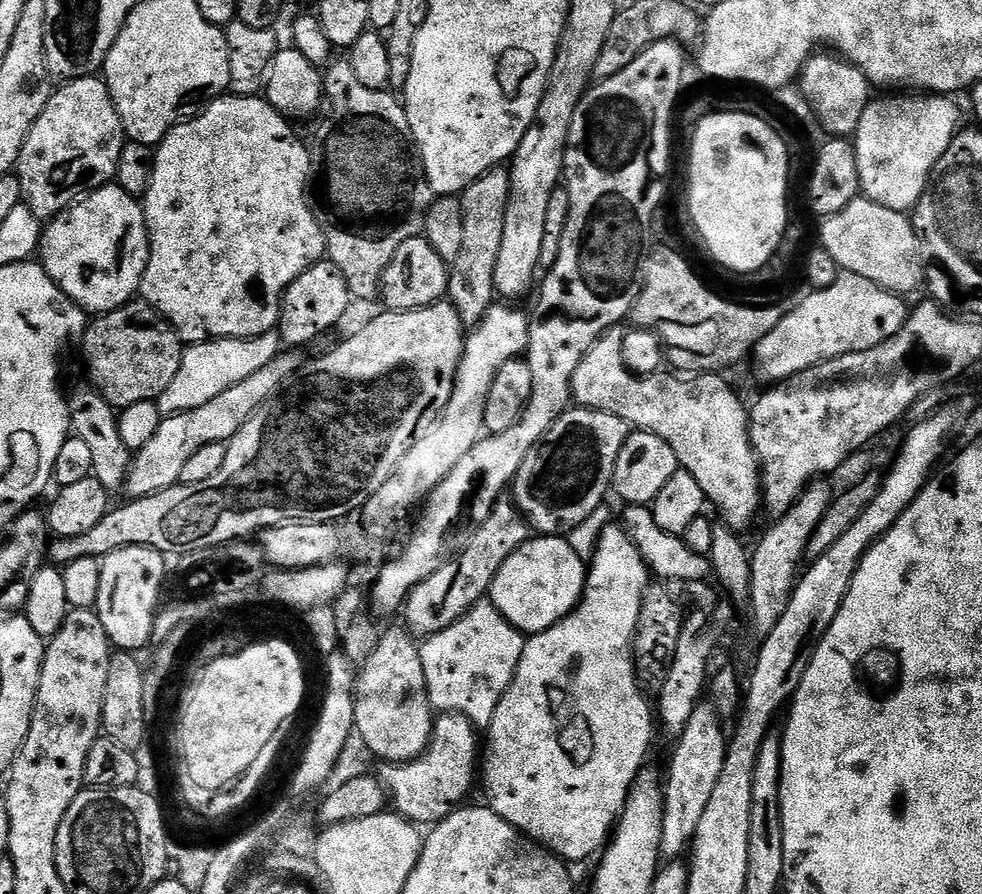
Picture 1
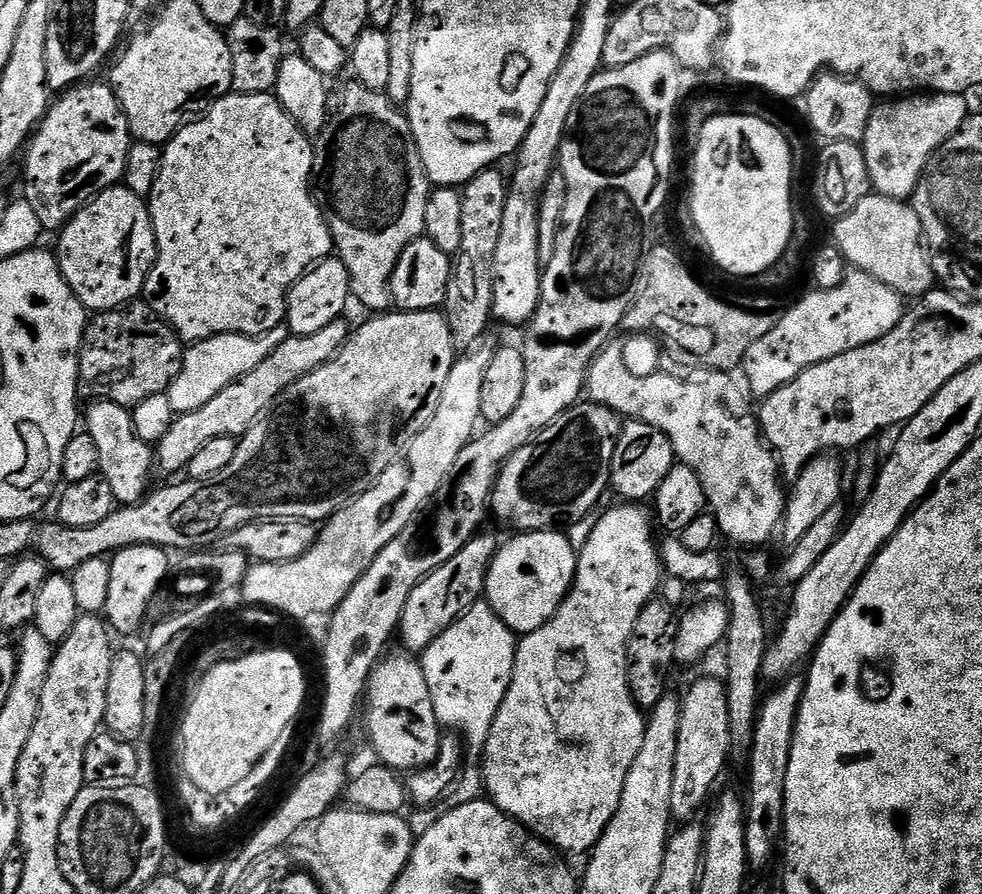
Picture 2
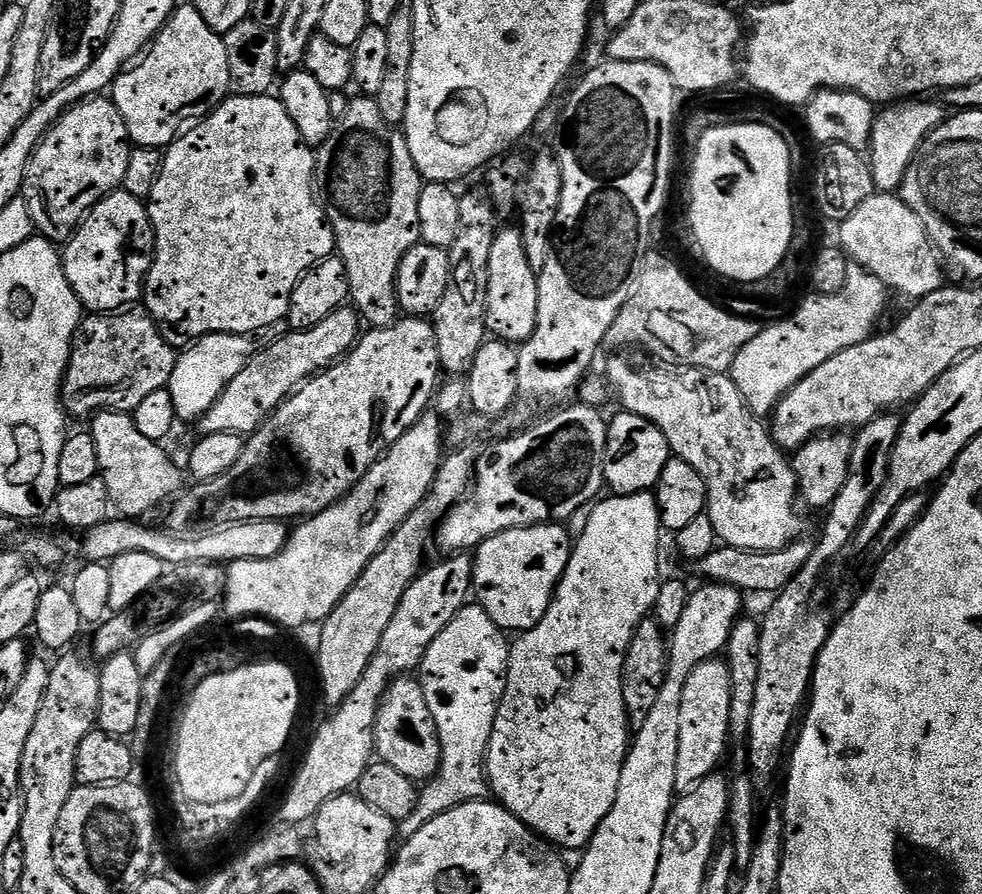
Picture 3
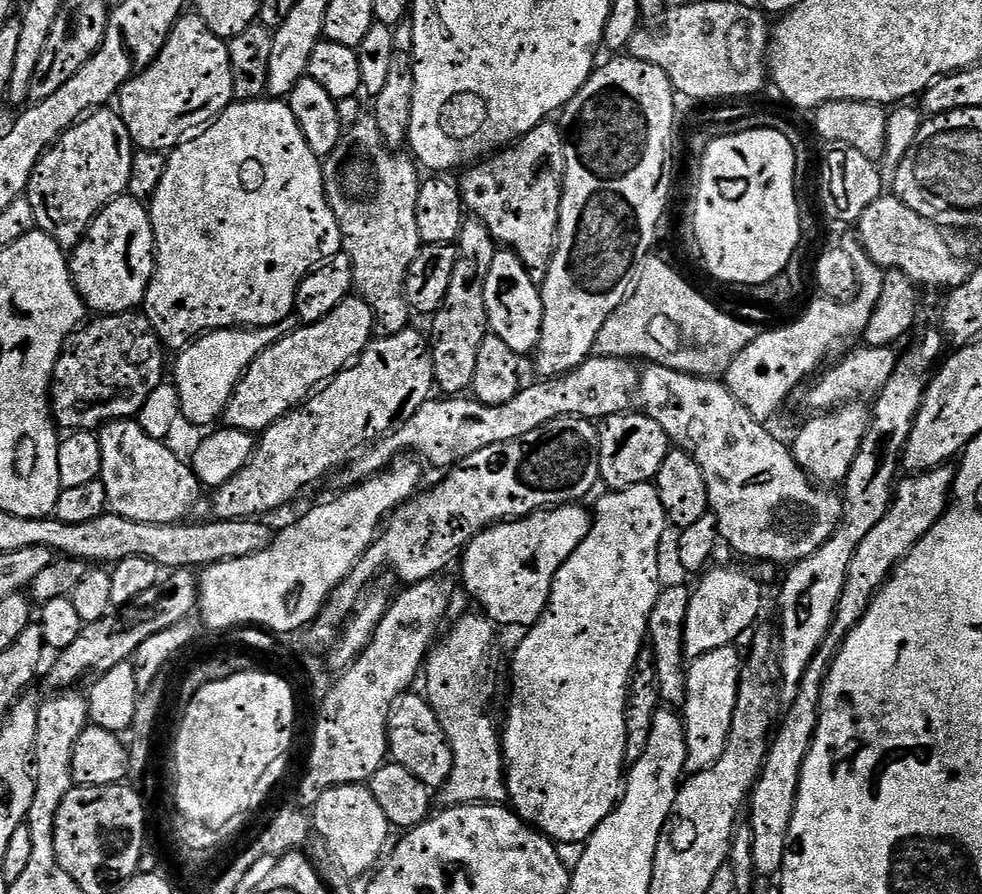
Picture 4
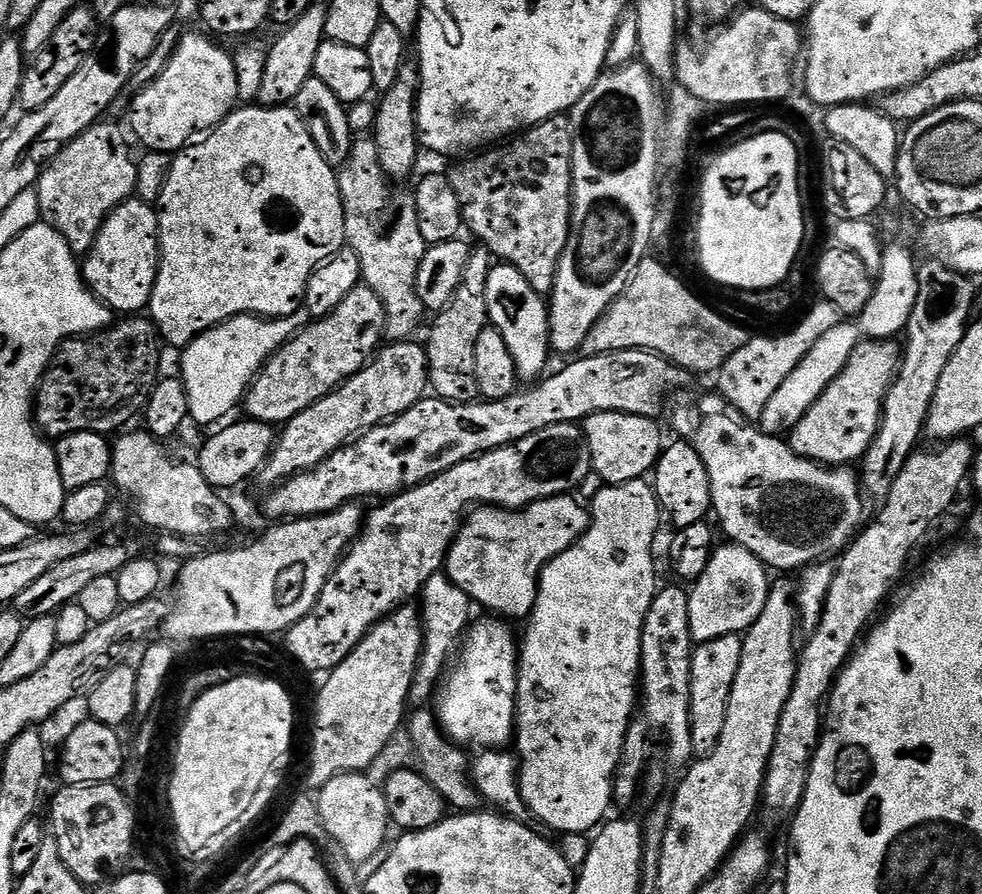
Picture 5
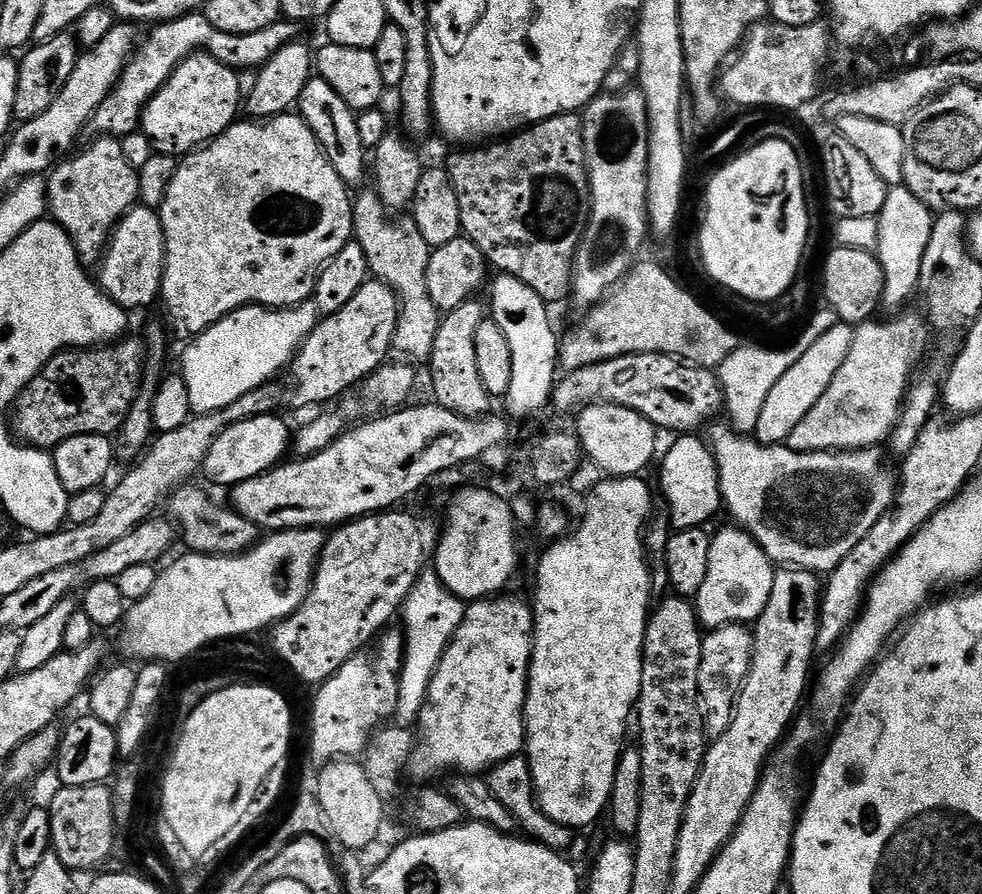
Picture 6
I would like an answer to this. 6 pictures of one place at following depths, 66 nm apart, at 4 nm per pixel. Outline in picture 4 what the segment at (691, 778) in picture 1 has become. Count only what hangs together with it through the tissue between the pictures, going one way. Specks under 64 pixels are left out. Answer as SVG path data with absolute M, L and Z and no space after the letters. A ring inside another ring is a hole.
M727 644L710 654L702 654L688 664L686 678L686 698L682 705L682 719L686 734L686 769L689 773L701 772L726 750L730 738L730 726L734 718L734 706L738 702L740 674L742 671L742 652L739 647Z

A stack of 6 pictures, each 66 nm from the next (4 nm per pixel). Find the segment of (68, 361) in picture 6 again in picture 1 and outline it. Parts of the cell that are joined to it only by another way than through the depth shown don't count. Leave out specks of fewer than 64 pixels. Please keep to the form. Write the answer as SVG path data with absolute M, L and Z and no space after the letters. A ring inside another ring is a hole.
M143 298L133 299L93 320L96 321L83 329L87 383L116 410L147 400L159 401L166 386L174 382L174 374L178 374L178 366L182 366L184 357L185 345L172 325Z

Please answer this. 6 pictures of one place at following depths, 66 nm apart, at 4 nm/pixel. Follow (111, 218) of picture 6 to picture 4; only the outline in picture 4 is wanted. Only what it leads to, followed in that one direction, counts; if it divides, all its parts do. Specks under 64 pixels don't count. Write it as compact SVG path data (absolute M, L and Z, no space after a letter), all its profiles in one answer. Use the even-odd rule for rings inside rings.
M93 110L67 128L30 174L26 199L34 210L36 228L65 250L79 246L99 212L128 191L132 135L119 111L108 111Z

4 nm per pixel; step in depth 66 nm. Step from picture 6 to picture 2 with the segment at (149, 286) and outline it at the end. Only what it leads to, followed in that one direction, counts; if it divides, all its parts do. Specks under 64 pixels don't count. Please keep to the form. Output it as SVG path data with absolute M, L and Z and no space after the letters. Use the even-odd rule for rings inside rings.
M123 186L107 188L78 209L76 215L60 229L58 239L54 255L60 263L60 274L85 309L93 313L110 312L113 308L133 303L143 293L146 278L156 264L156 235L145 197Z

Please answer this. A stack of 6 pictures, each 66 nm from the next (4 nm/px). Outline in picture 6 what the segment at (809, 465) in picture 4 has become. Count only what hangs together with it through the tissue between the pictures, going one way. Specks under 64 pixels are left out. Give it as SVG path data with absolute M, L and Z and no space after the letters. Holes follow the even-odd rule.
M901 311L893 320L884 320L879 324L879 319L873 318L857 327L852 332L852 345L850 354L846 354L846 362L834 374L834 382L830 382L830 390L818 398L814 410L794 426L794 434L790 434L787 447L795 452L850 452L862 448L880 446L891 437L896 420L900 416L900 409L904 406L904 397L914 379L912 371L916 363L924 356L928 348L930 328L925 317L919 311Z

